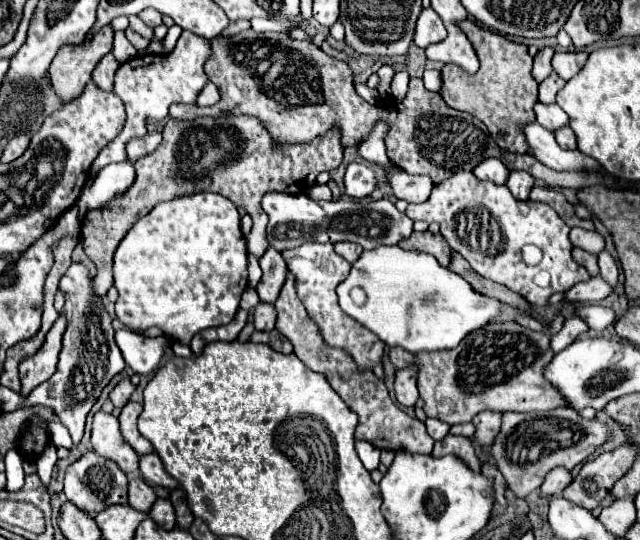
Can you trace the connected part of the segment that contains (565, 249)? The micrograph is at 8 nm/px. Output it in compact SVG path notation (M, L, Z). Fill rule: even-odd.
M457 170L451 178L433 186L427 202L409 204L405 214L411 220L425 220L429 224L437 222L449 246L461 254L475 272L507 286L533 306L547 306L555 292L567 292L571 286L589 280L587 270L571 256L573 244L569 242L569 226L549 204L533 200L521 202L513 198L507 186L477 180L473 172ZM525 244L541 248L543 258L539 264L531 265L524 261L521 248Z

